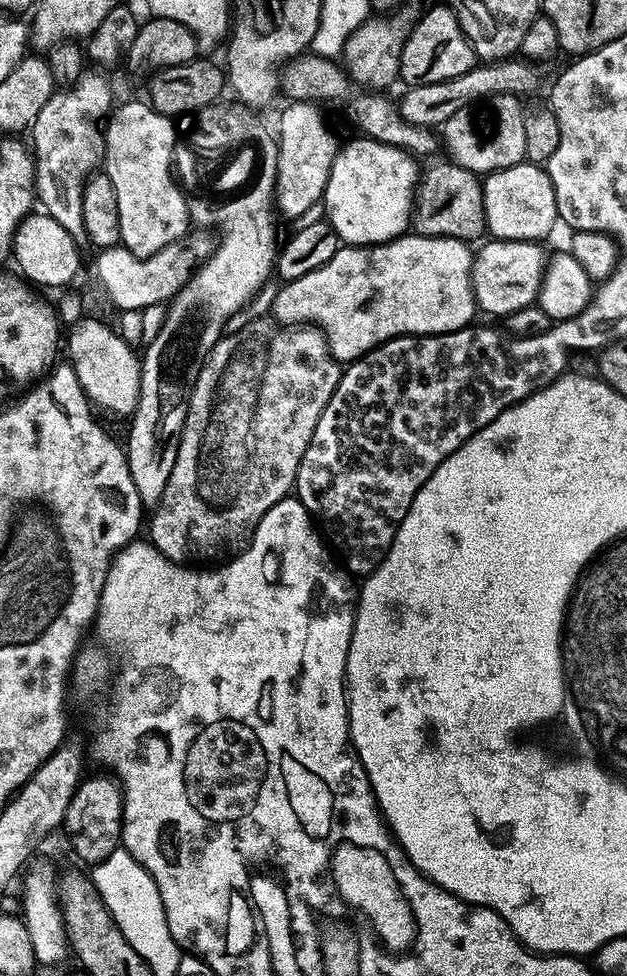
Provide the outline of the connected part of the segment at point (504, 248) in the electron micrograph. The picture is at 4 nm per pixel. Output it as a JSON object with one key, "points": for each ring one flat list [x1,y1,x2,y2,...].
{"points":[[531,240,487,241,474,252,472,261,472,287,476,294,476,303,481,313,507,318,512,313,529,307,540,295,540,283,544,280,546,255,544,244]]}

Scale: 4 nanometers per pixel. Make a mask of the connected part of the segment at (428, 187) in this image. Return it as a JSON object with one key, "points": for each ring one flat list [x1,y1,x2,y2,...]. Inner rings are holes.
{"points":[[445,162,436,164,419,177,412,202,410,228,417,236,449,236,472,242,484,227,484,189,477,173,462,166]]}

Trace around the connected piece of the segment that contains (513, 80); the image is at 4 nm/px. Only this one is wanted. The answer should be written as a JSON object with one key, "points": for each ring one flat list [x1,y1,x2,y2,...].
{"points":[[509,58,477,63,475,68,466,70,458,78,450,78,446,82,430,82,430,86,414,86,405,91,405,96,398,100,400,113,408,120,420,126,435,129,443,126,450,117,458,114,471,104,487,100,489,96,514,96,524,98,540,84,540,72,537,65,528,58]]}

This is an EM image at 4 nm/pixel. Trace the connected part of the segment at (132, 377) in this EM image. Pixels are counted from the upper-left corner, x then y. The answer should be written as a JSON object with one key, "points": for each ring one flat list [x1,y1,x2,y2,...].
{"points":[[89,316,71,325,70,334,66,336,66,348,68,344,70,356,68,360,89,401,98,408,100,406,126,418,135,411,140,397,141,359,137,351,113,327,110,328]]}

